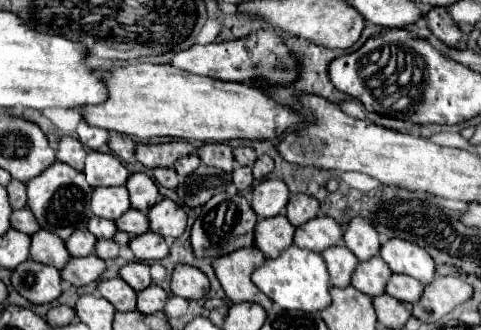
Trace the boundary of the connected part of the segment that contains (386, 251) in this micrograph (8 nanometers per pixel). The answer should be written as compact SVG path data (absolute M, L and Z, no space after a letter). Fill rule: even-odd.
M392 238L390 242L382 244L380 250L382 260L390 266L396 274L408 274L422 284L430 284L436 278L434 260L426 250L422 250L414 242L406 242L402 238Z

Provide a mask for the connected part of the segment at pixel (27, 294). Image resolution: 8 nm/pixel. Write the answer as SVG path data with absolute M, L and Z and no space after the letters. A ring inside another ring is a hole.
M34 260L12 272L12 286L32 304L50 304L62 294L60 272Z

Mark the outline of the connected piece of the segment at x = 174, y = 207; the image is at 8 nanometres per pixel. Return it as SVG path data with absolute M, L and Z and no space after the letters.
M164 198L156 206L152 206L148 212L148 218L150 218L150 230L158 232L164 238L182 236L186 230L186 224L188 224L186 210L168 198Z

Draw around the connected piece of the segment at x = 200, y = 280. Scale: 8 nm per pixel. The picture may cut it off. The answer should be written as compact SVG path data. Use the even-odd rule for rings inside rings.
M176 266L172 272L172 284L170 284L174 296L182 296L186 300L200 300L210 292L208 276L194 266Z

